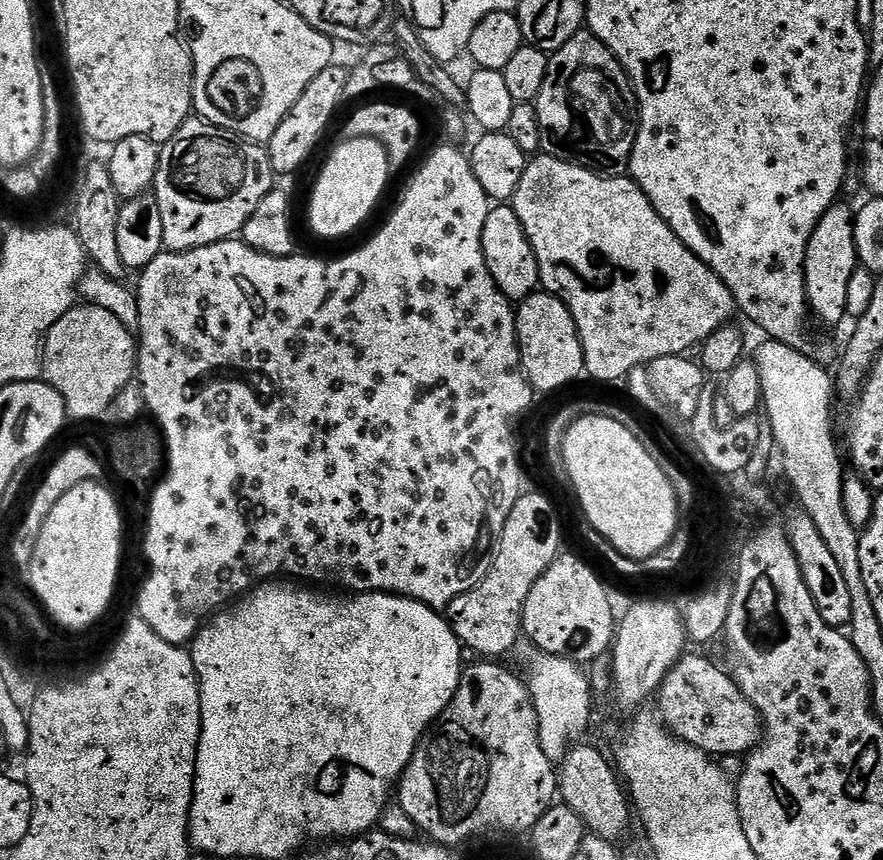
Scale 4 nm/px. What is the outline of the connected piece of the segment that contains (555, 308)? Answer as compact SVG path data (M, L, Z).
M537 290L519 301L516 313L516 340L520 343L520 366L537 393L556 392L585 375L584 351L570 310L556 296Z

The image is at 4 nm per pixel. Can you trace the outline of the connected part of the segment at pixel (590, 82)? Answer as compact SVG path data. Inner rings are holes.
M581 30L557 52L551 53L546 82L542 82L542 94L538 94L535 105L542 126L540 152L543 155L569 160L571 164L591 168L601 176L622 176L628 172L628 159L632 157L638 127L636 93L632 91L632 81L624 68L616 61L616 55L598 37Z

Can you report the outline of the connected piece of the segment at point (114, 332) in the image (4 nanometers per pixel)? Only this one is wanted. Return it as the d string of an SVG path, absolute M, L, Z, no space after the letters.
M78 304L45 336L42 376L62 394L71 421L101 419L107 415L114 398L135 379L138 361L137 339L120 318L110 310Z

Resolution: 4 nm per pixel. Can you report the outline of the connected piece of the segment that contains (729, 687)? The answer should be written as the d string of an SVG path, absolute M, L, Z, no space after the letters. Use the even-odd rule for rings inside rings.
M681 656L659 687L659 700L659 719L669 733L713 758L743 757L761 743L764 721L758 710L748 701L746 694L742 694L729 673L704 656Z

